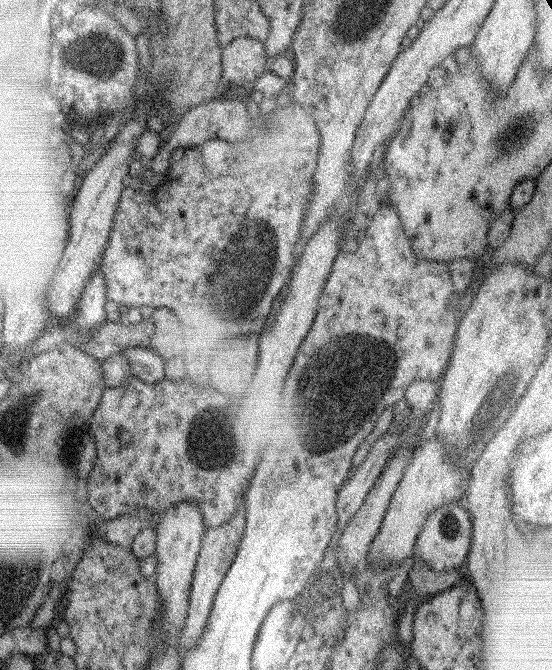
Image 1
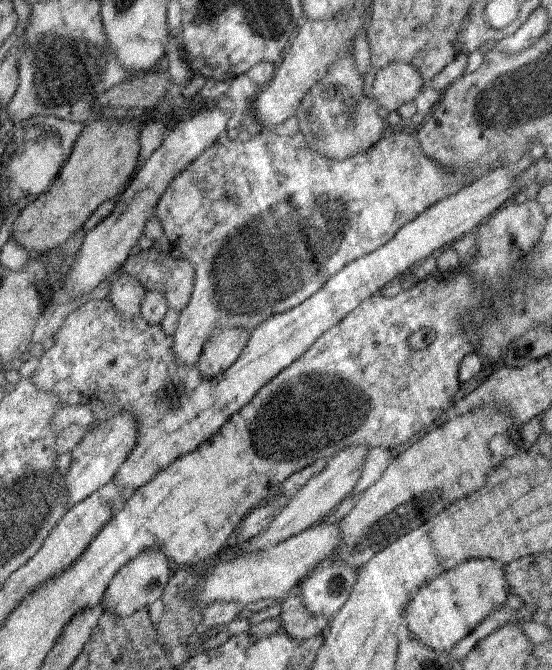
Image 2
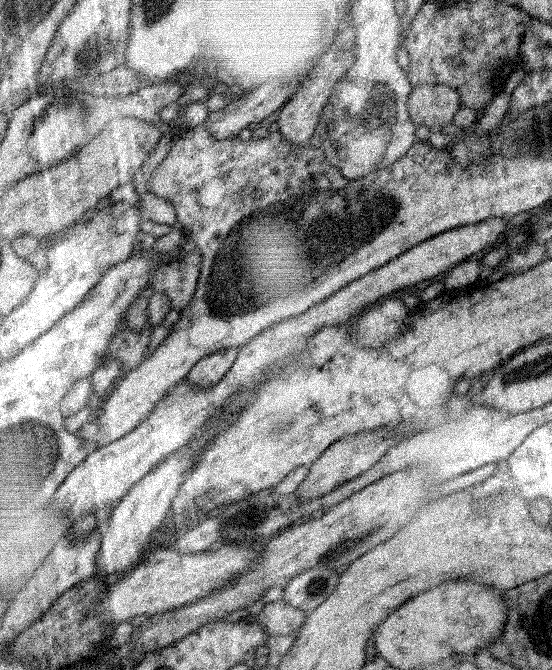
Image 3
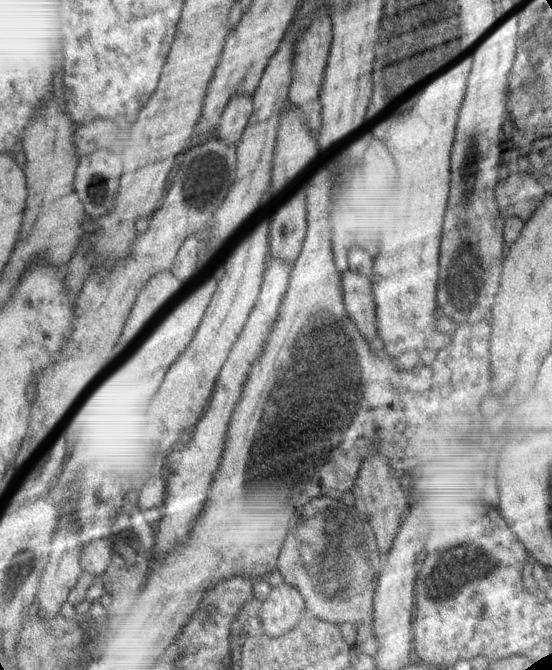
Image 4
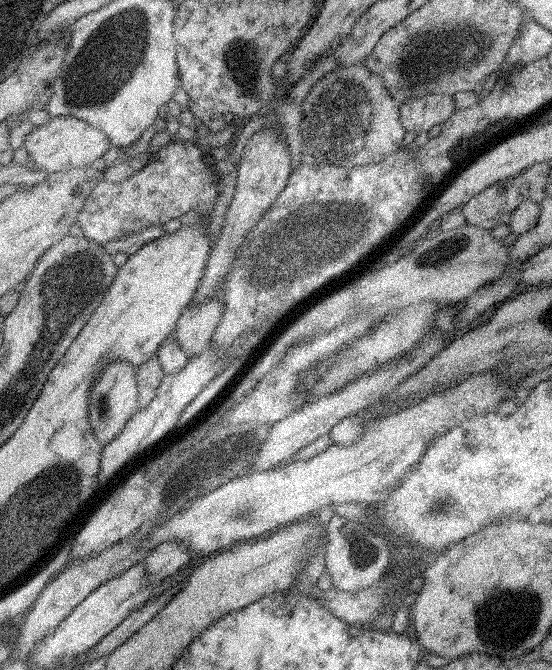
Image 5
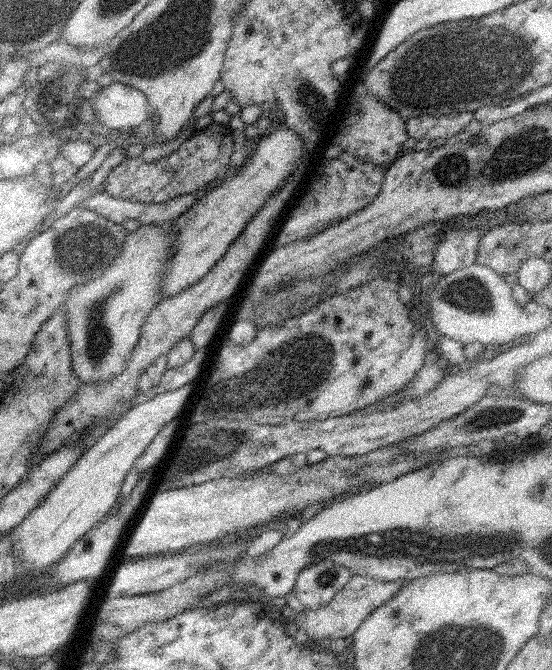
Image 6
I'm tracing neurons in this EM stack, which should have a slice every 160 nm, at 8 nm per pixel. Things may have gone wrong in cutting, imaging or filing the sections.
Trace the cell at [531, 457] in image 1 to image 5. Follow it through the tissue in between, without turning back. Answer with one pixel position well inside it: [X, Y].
[497, 594]

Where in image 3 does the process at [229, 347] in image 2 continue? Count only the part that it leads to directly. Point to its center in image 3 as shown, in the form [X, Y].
[209, 370]

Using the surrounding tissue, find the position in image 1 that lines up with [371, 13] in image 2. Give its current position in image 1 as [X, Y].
[195, 9]

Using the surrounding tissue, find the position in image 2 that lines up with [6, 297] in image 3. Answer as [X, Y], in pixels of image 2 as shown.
[3, 331]

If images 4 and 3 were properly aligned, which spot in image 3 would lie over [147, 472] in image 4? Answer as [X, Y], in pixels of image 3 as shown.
[460, 289]

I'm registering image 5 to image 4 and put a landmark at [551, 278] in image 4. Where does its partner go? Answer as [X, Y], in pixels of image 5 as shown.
[11, 233]

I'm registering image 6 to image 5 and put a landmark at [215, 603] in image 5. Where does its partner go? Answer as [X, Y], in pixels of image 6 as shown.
[173, 605]

